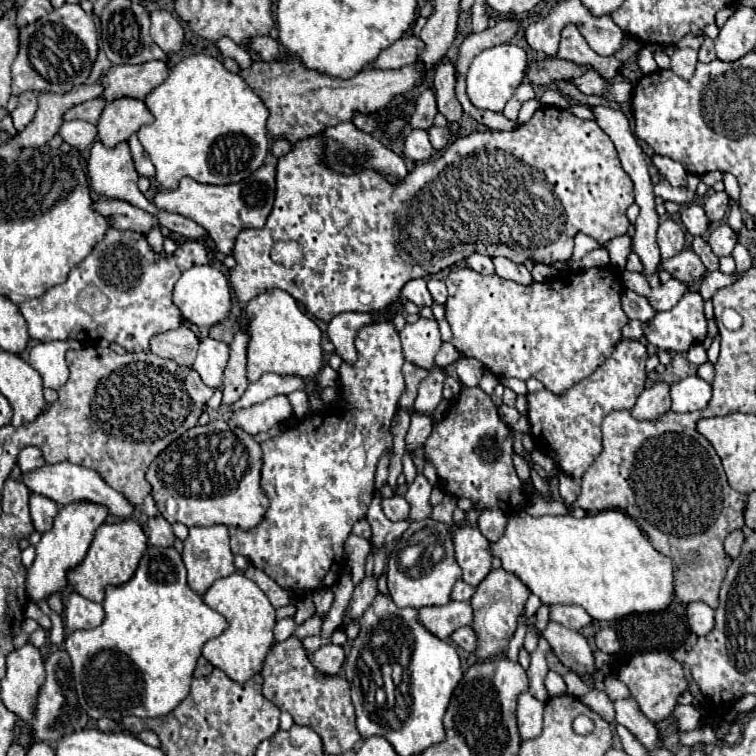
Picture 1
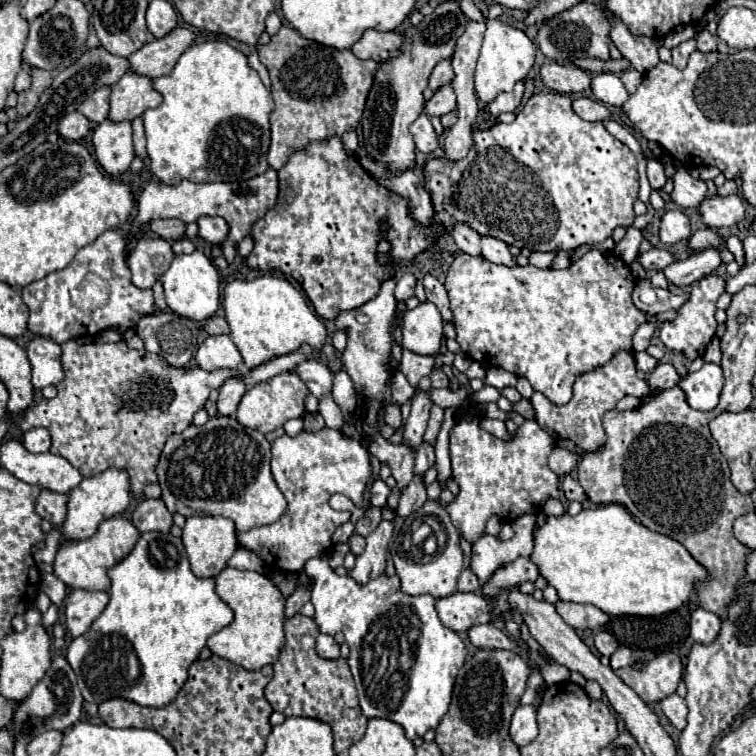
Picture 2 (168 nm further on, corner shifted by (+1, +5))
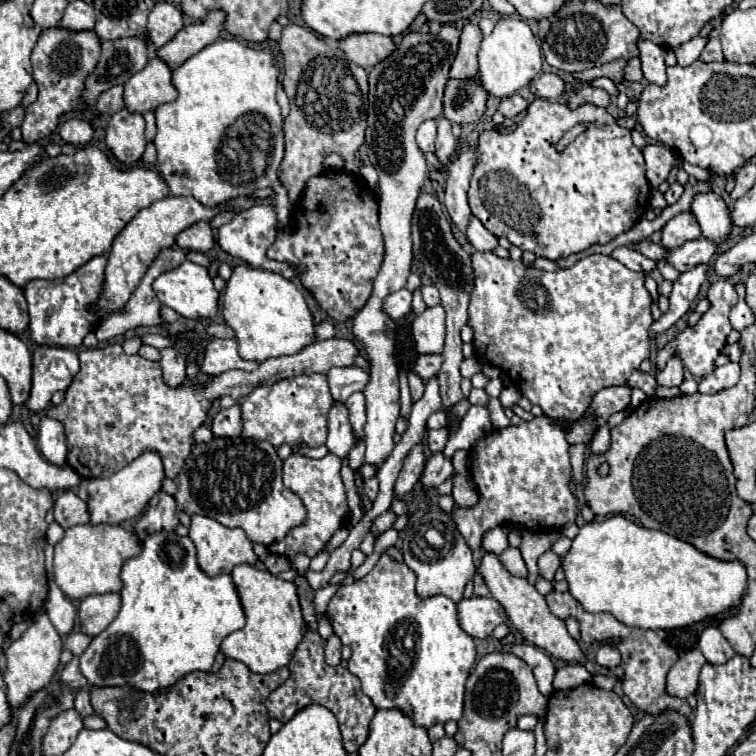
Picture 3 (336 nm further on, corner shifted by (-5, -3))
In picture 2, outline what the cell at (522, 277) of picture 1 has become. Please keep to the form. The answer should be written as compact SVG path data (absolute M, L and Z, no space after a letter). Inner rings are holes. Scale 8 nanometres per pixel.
M484 235L480 239L480 247L482 247L482 255L492 261L492 263L500 263L500 265L508 265L508 267L514 267L516 263L512 261L512 255L508 251L508 245L500 239L494 239L494 237L488 237Z

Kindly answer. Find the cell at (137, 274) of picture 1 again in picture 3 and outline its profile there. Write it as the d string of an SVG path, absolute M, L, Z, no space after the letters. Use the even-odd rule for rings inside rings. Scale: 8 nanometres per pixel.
M98 255L64 279L54 279L54 281L36 279L24 287L24 295L30 309L28 329L30 329L30 337L38 345L58 345L58 347L80 349L84 337L90 331L96 331L96 327L102 321L96 313L96 303L104 289L106 263L108 263L108 257Z

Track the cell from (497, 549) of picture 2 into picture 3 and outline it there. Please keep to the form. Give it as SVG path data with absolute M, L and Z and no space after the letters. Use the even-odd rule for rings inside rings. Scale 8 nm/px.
M508 547L502 555L498 555L500 557L500 561L502 561L502 565L504 565L504 569L508 571L508 573L512 573L512 575L516 575L516 577L526 577L526 565L524 565L524 561L520 559L520 551L518 549L514 549L514 547Z

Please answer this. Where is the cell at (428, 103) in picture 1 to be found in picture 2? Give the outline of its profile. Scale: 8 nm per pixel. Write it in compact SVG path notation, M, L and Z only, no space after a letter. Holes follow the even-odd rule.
M448 57L448 59L440 61L440 63L434 67L432 77L430 77L430 83L428 83L428 89L424 91L424 97L430 99L440 87L450 85L450 83L452 83L452 75L454 75L454 71L452 71L452 57Z

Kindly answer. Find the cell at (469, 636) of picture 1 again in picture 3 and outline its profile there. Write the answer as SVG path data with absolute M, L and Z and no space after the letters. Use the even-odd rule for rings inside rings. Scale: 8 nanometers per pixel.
M522 643L522 645L512 645L510 653L514 653L516 657L520 657L522 661L528 663L528 667L532 669L536 683L538 683L538 691L544 697L552 695L552 679L554 679L554 663L550 659L550 655L534 645Z

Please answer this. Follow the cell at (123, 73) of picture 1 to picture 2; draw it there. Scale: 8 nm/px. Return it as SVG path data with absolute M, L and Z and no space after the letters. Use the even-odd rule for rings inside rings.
M176 27L166 37L146 43L140 51L130 55L130 69L150 79L170 75L178 57L192 45L194 31L188 27Z

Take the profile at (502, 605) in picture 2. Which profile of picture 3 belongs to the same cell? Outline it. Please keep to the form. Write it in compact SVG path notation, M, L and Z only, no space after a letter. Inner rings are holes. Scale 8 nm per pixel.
M546 551L544 555L538 557L538 575L540 575L540 577L552 581L558 567L560 567L560 557L554 555L552 551Z

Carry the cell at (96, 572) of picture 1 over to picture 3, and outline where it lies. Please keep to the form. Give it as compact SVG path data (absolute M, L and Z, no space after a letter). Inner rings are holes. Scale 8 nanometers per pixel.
M76 525L66 529L64 539L54 547L56 585L70 599L82 599L96 593L118 593L122 581L118 571L122 563L142 551L142 541L120 525Z

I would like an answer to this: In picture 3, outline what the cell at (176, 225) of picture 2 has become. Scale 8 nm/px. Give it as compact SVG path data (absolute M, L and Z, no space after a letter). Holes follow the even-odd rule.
M200 221L182 233L176 235L176 245L180 249L192 249L192 251L208 251L214 245L214 233L208 223Z

